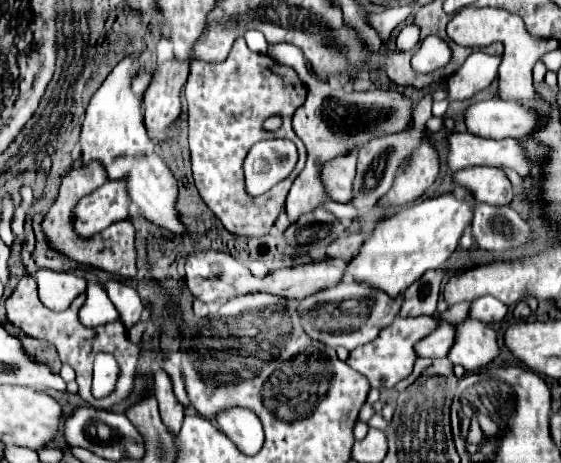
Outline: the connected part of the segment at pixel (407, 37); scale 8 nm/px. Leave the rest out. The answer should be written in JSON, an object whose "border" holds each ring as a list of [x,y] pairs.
{"border":[[[407,23],[407,27],[399,31],[397,49],[407,51],[407,49],[413,49],[417,43],[419,43],[419,27],[415,23]]]}

